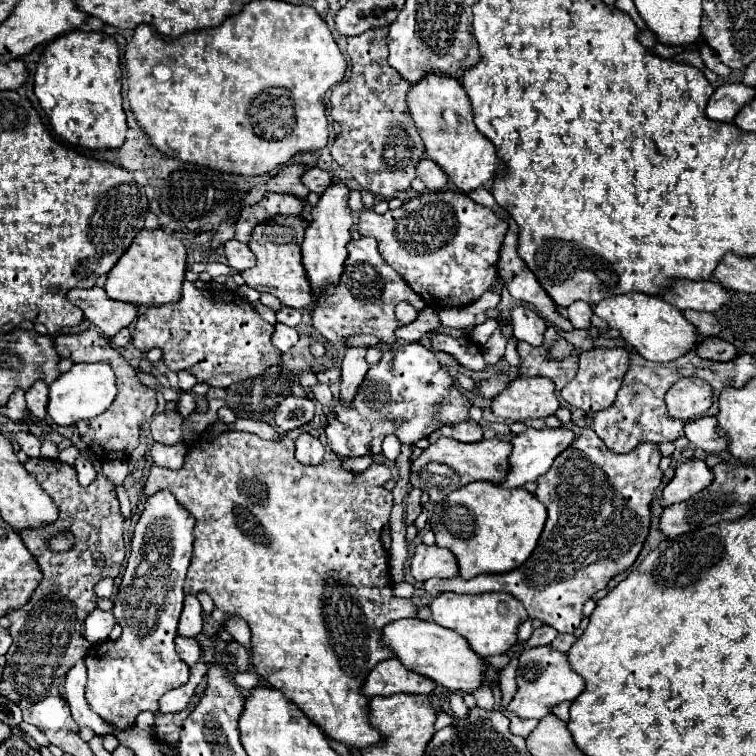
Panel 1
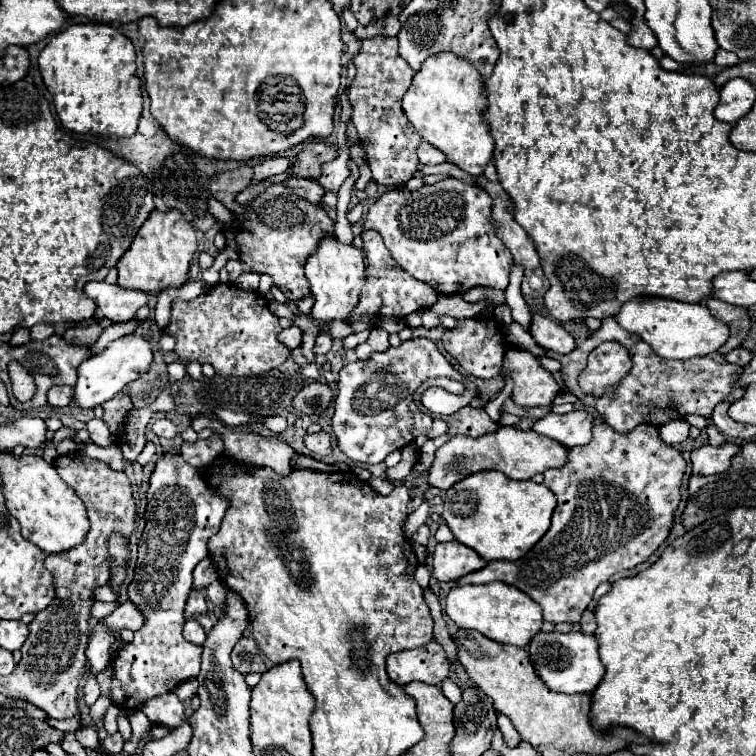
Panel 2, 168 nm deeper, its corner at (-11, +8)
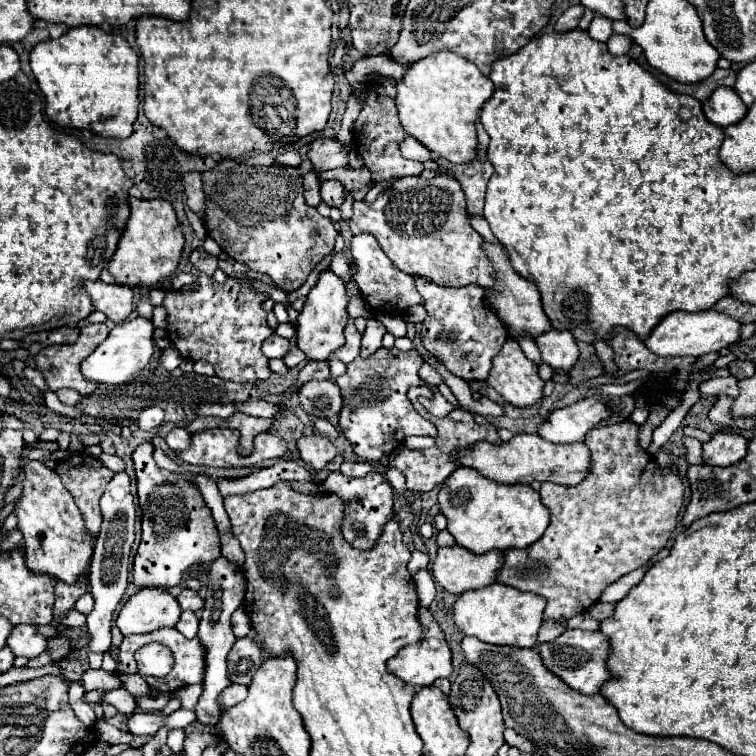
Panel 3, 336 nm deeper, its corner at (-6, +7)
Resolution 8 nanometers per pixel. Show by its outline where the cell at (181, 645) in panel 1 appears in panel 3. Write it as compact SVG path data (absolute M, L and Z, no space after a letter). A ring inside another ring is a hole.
M184 611L176 629L186 637L186 639L194 639L198 633L198 615L192 611Z

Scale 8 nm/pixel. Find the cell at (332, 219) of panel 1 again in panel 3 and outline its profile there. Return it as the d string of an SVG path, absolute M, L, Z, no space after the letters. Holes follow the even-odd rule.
M328 267L318 275L318 283L310 289L304 309L298 315L296 323L296 345L306 353L306 357L312 361L326 361L328 355L344 345L344 327L348 323L346 313L348 297L346 297L346 285L344 281Z

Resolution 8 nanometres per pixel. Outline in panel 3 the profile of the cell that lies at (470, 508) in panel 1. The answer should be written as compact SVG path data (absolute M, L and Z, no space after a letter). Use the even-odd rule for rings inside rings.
M458 467L442 485L438 491L438 507L448 519L448 531L454 535L456 543L466 547L472 553L488 553L492 549L506 551L510 547L514 549L526 549L532 543L540 539L540 535L546 531L550 523L550 511L542 505L542 499L538 491L534 491L530 485L500 485L484 475L480 475L476 469L470 467Z

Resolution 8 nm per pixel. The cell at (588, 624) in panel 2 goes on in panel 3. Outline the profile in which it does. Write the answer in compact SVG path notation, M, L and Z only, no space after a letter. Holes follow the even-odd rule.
M594 603L594 605L588 609L588 613L590 613L596 621L602 621L602 619L606 619L606 617L612 615L612 609L614 609L614 605L610 605L610 603Z

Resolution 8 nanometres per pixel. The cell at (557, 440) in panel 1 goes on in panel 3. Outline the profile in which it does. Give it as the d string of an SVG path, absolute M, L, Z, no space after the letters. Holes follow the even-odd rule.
M586 397L574 405L556 409L540 423L538 435L552 443L582 443L584 435L602 419L608 419L608 409L596 397Z

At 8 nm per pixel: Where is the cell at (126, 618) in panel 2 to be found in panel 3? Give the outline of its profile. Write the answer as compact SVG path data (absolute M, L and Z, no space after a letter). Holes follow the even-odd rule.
M140 589L118 613L116 625L122 635L148 633L158 627L175 627L182 609L176 598L162 589Z

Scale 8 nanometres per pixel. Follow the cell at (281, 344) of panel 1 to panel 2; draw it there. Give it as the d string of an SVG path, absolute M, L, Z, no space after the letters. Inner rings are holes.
M291 326L279 332L279 342L283 342L283 346L287 346L289 350L295 350L301 344L301 330L297 326Z

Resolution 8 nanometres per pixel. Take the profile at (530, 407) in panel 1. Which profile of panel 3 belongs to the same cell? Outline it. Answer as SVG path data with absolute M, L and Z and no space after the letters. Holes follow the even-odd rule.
M508 339L492 359L486 381L514 407L530 407L544 395L544 381L538 375L538 367L522 353L516 339Z

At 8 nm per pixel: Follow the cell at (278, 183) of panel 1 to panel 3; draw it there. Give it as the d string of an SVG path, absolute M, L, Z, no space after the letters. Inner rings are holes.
M320 137L320 139L314 139L310 143L308 159L312 161L314 173L322 175L324 171L348 165L348 149L336 139Z

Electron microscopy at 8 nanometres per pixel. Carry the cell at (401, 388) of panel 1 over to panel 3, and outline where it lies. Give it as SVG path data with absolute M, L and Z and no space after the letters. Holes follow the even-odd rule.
M382 347L374 357L358 357L348 363L346 373L336 379L344 399L338 425L360 461L374 463L382 457L392 455L404 445L404 439L410 435L436 437L434 423L420 417L414 407L410 407L410 399L406 397L406 391L412 385L426 383L418 375L422 365L424 357L416 349L398 351L396 347Z

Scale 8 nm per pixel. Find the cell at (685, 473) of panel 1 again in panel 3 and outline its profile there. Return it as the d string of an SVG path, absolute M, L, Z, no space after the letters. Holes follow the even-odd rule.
M718 431L708 443L702 445L702 459L712 467L726 467L744 457L744 437L730 431Z

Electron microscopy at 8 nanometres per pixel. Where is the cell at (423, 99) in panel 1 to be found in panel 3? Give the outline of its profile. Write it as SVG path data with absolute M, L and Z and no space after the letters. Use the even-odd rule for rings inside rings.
M434 53L406 69L398 81L398 117L404 131L416 137L434 155L452 163L470 163L478 153L476 119L484 101L492 97L492 91L492 81L482 75L474 63L454 53Z

